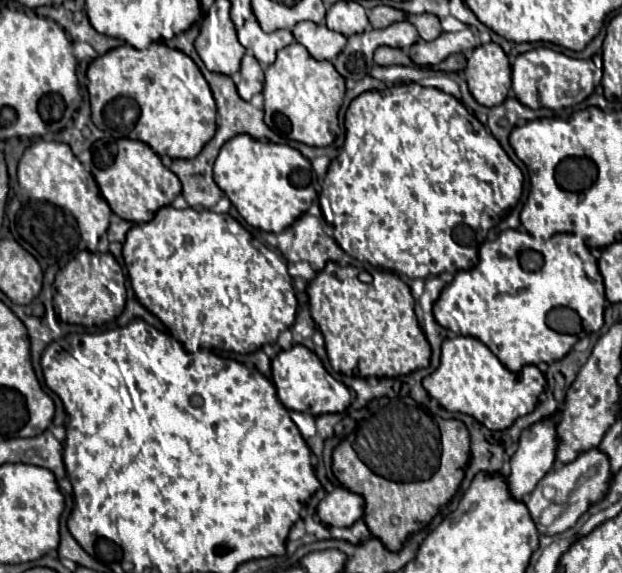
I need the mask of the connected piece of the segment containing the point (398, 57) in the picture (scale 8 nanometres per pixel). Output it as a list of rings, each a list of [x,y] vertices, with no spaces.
[[[378,47],[378,51],[374,53],[374,63],[376,65],[408,65],[408,67],[414,67],[410,57],[402,49],[394,49],[394,47]]]

